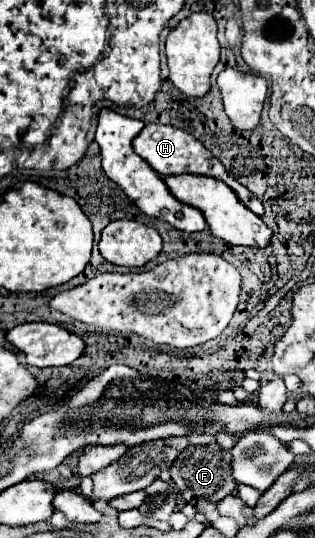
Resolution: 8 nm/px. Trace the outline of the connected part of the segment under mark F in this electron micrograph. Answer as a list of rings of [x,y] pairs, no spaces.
[[[212,442],[212,444],[206,444],[206,446],[188,446],[186,450],[182,450],[178,454],[174,464],[170,466],[172,482],[180,490],[182,498],[186,502],[190,502],[208,522],[218,520],[220,514],[216,510],[216,504],[222,498],[226,498],[228,494],[234,492],[236,482],[232,478],[230,460],[232,460],[232,454],[228,450],[222,450],[216,442]]]

